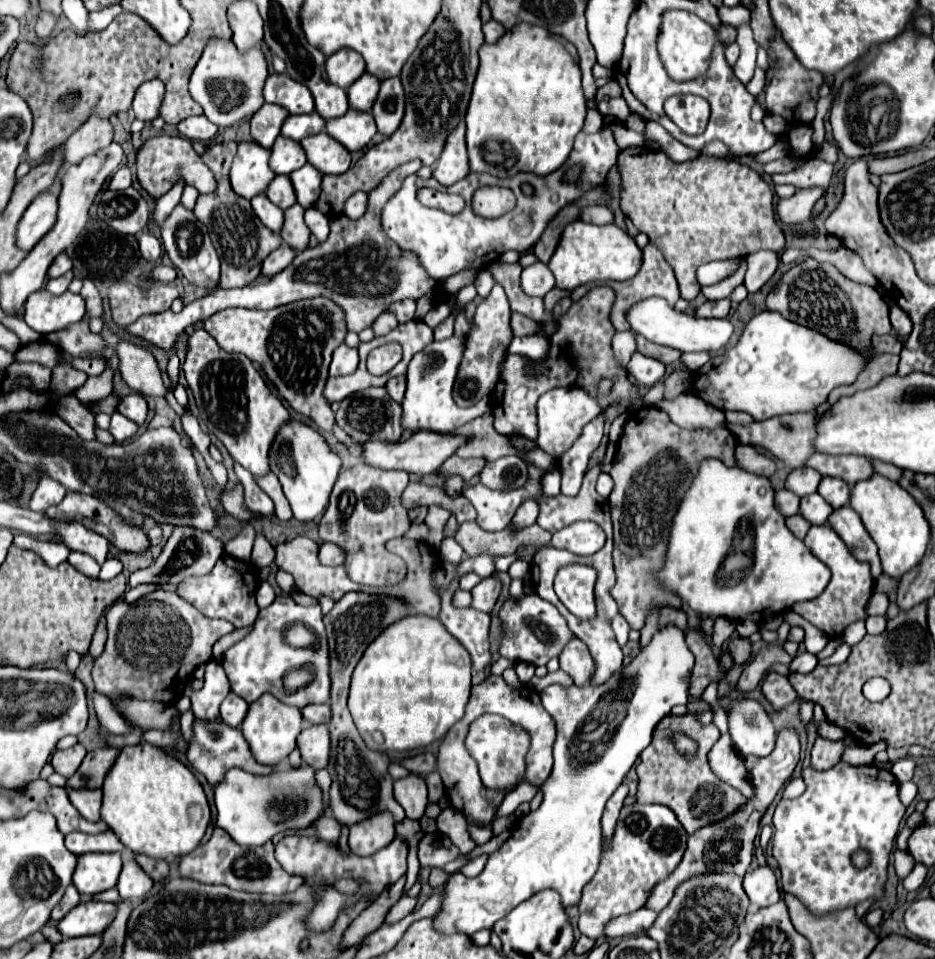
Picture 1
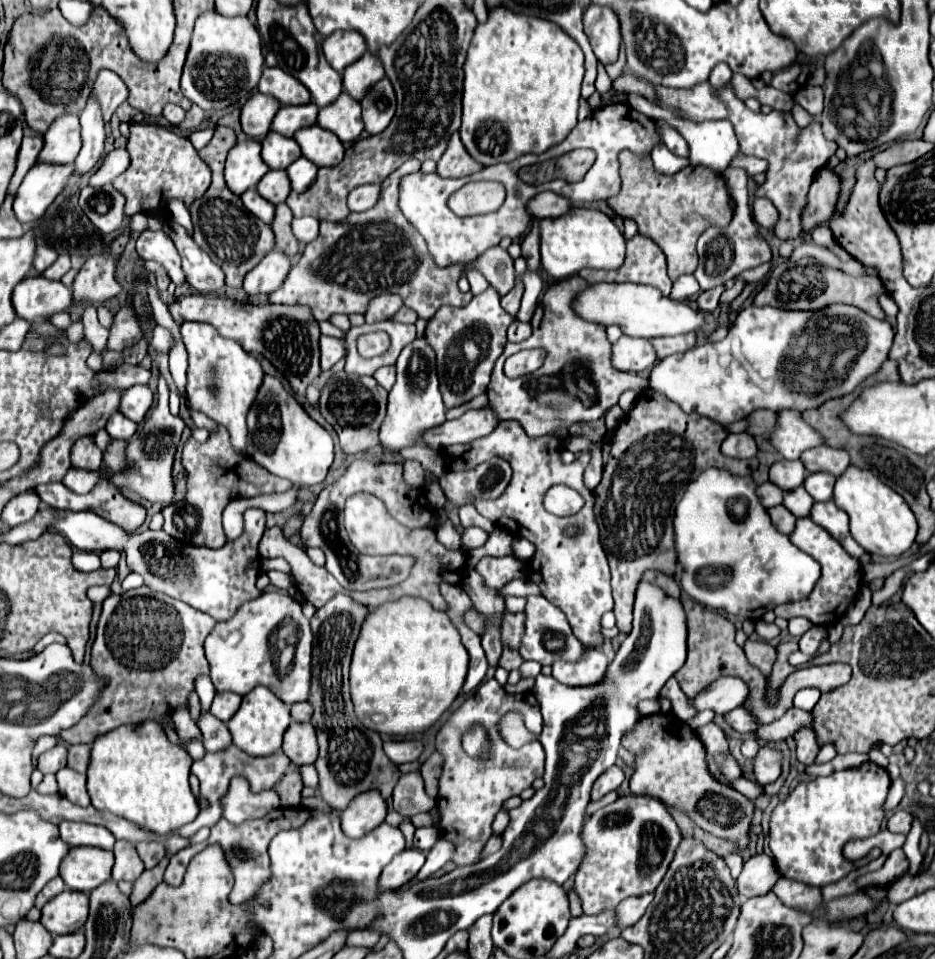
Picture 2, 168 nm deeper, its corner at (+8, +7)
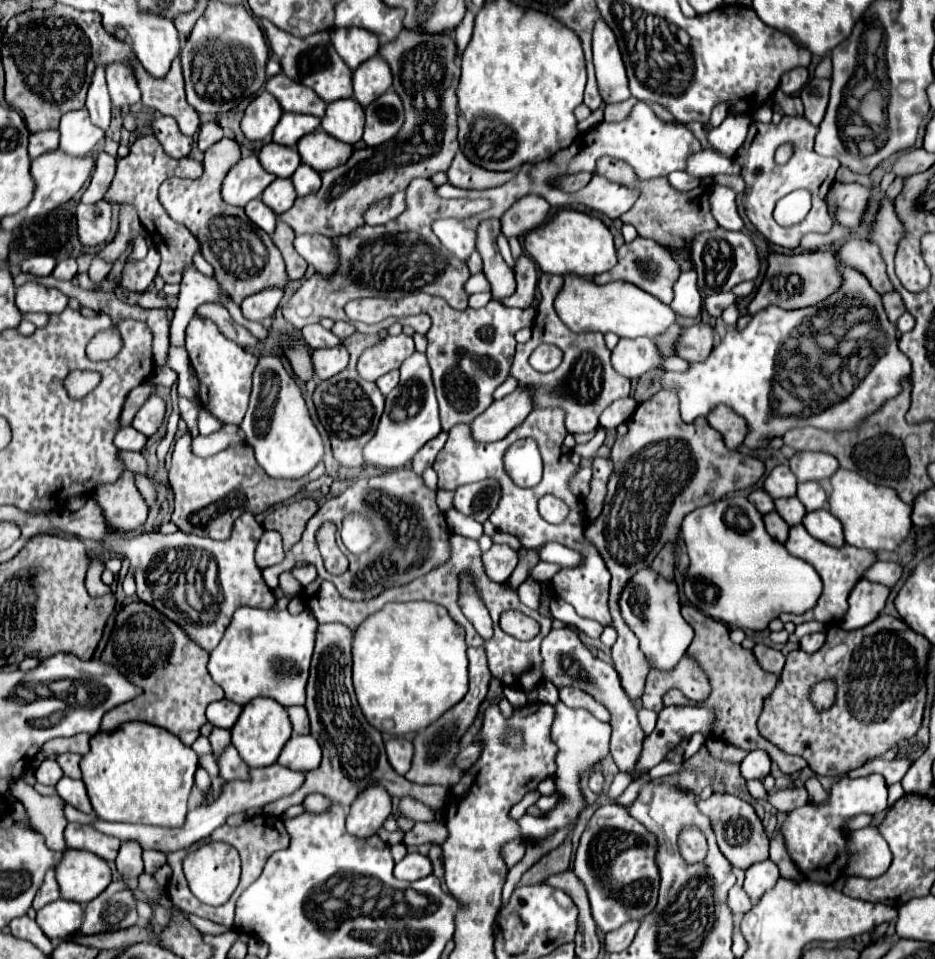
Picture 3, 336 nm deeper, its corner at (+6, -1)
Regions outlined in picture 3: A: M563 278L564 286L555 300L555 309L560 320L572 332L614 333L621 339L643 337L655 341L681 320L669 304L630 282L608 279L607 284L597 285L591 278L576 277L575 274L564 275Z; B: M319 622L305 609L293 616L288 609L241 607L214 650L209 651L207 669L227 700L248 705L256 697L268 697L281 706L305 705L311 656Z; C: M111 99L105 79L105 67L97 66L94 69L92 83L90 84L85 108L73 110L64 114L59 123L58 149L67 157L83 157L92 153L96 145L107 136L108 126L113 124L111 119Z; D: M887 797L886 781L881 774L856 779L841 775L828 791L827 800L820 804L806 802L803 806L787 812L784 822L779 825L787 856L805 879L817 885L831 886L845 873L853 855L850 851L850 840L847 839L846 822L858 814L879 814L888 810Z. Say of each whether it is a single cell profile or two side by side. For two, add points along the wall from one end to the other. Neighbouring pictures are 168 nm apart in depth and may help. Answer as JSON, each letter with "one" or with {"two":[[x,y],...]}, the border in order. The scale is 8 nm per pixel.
{"A":"one","B":"one","C":{"two":[[85,107],[91,122],[107,132]]},"D":"one"}

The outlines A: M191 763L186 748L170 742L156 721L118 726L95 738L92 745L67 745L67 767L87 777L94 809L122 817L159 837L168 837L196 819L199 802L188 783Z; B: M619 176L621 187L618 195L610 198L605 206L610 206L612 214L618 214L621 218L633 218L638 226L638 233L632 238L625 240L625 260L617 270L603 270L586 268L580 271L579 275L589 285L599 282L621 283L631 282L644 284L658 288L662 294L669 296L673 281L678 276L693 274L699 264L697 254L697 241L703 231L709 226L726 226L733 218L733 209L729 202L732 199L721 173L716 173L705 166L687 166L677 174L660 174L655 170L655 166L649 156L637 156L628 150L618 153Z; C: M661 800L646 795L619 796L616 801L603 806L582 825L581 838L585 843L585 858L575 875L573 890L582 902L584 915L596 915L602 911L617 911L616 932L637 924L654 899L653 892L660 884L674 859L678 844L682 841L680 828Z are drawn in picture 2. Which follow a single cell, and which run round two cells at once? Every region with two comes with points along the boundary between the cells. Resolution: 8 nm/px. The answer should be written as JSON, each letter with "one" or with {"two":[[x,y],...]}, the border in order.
{"A":{"two":[[91,745],[89,759],[85,773]]},"B":{"two":[[638,233],[648,236],[665,255],[666,272],[672,281]]},"C":{"two":[[652,893],[628,896],[615,909]]}}

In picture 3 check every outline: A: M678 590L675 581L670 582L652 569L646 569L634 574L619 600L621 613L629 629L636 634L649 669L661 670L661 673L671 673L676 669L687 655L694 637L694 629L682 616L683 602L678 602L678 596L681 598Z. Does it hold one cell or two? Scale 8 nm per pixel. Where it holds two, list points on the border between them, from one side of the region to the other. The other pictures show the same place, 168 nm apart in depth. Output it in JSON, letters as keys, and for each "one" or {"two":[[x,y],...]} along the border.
{"A":"one"}

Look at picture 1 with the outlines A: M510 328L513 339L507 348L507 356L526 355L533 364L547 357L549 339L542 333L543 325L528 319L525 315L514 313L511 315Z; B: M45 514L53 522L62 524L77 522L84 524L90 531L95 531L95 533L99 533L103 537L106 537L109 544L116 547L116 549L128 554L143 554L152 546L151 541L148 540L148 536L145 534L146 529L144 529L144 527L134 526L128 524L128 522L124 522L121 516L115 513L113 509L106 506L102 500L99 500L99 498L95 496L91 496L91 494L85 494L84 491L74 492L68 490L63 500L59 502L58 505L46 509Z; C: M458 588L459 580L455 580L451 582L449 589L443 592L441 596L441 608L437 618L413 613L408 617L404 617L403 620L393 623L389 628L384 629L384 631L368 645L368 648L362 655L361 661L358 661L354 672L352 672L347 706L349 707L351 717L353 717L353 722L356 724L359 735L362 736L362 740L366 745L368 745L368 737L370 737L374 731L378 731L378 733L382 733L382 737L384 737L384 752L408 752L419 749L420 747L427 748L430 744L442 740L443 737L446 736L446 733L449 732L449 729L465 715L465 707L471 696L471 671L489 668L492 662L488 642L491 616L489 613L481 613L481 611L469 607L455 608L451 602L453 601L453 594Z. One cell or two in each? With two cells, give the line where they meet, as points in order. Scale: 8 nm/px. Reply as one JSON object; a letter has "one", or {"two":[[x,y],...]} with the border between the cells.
{"A":{"two":[[541,333],[539,331],[513,338]]},"B":"one","C":{"two":[[436,618],[465,649],[473,669]]}}

